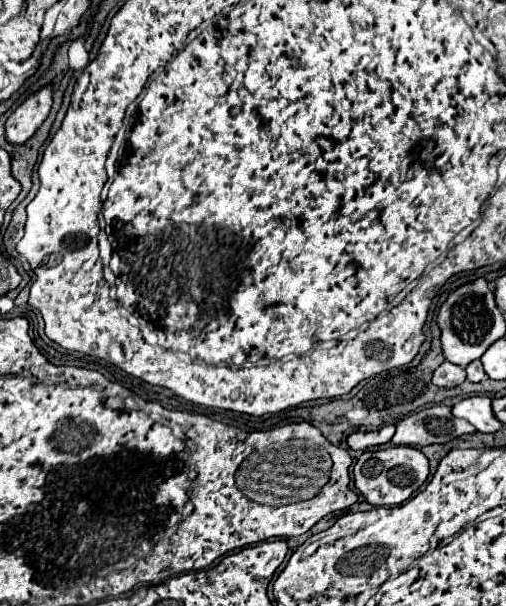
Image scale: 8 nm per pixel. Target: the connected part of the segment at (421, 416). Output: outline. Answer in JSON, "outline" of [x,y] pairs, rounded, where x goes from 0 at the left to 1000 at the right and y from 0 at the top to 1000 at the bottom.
{"outline":[[[848,670],[832,673],[804,690],[781,696],[781,716],[773,733],[789,736],[848,736],[848,733],[879,733],[903,726],[911,716],[931,716],[939,706],[923,693],[907,693],[891,686],[887,670]]]}

